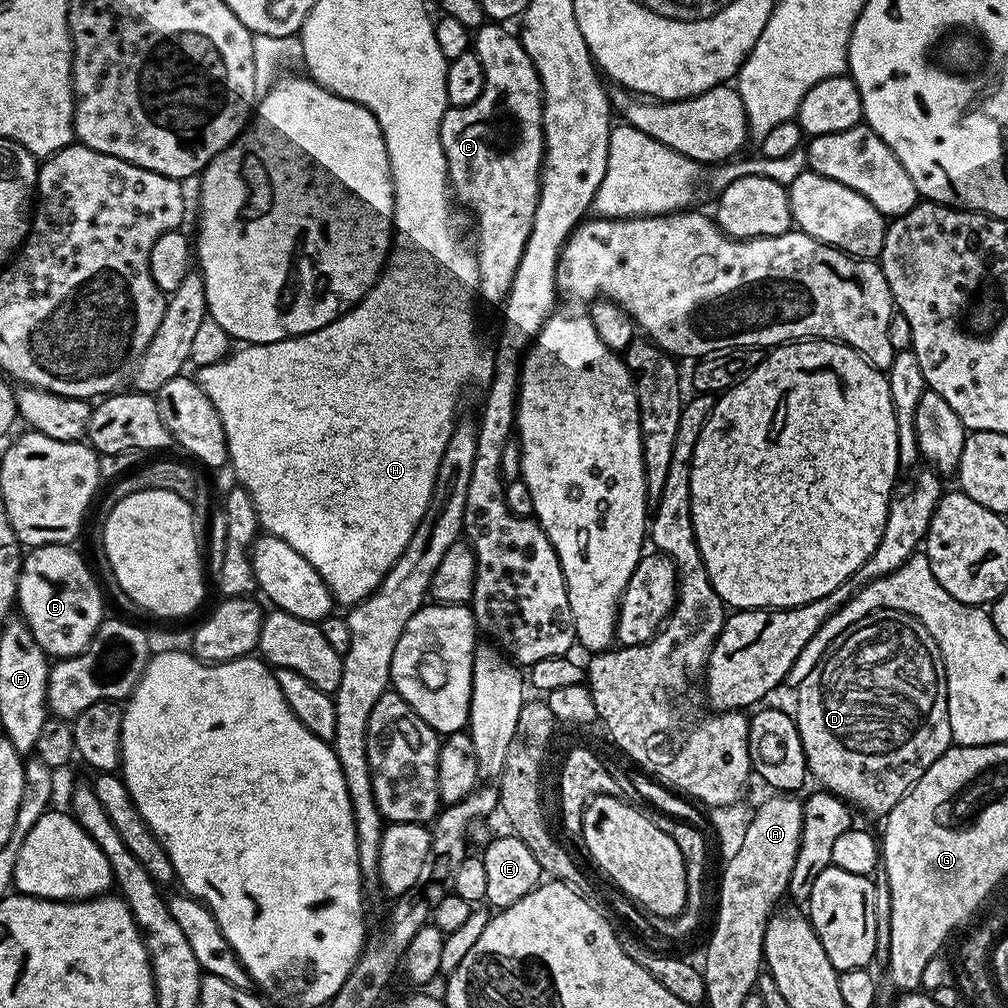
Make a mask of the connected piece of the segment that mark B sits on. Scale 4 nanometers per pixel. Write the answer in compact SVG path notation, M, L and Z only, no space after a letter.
M47 544L33 548L20 567L16 591L19 615L34 634L38 646L52 658L71 658L86 650L98 626L106 618L100 588L88 564L66 544Z

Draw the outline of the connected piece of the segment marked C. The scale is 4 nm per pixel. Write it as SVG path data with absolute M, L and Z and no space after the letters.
M485 22L475 29L474 51L478 62L482 62L484 89L478 102L470 102L470 106L465 108L449 107L440 127L440 141L446 154L448 183L453 197L461 205L464 203L476 219L474 251L480 275L478 296L483 303L485 300L488 304L496 305L508 297L518 262L530 238L530 230L534 226L534 210L538 208L540 197L540 168L544 164L544 95L540 89L540 79L519 35L515 31L507 32L504 28L507 27L500 22Z

